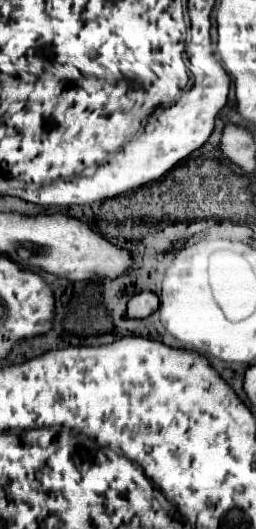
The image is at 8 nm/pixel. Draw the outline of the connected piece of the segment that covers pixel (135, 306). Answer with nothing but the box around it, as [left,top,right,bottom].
[128,292,160,318]

